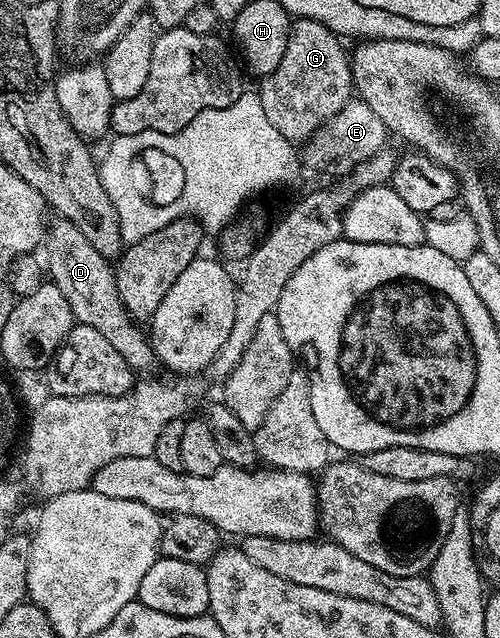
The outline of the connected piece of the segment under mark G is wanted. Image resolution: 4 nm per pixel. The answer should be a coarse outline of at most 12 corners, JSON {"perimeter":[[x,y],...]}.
{"perimeter":[[291,22],[259,83],[266,119],[303,143],[353,100],[341,38]]}

